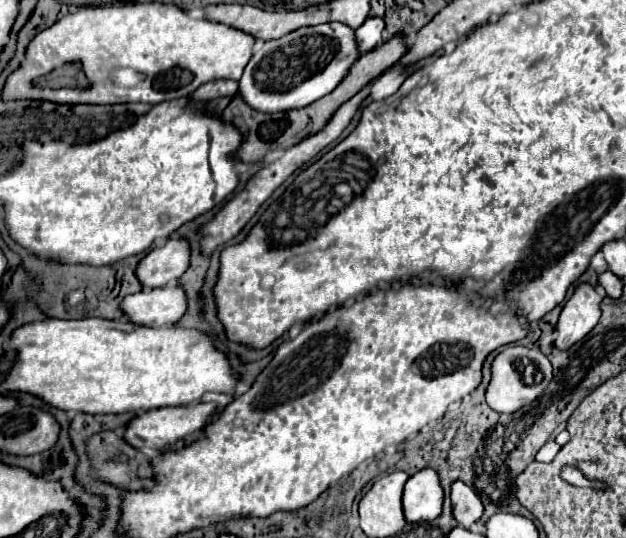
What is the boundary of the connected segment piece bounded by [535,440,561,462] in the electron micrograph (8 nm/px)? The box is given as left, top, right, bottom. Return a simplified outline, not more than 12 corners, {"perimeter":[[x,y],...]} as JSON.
{"perimeter":[[555,440],[539,450],[535,458],[539,462],[551,462],[559,452]]}

